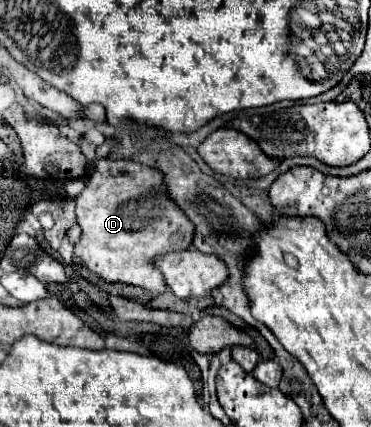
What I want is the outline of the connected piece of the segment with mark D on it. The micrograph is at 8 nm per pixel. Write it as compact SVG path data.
M84 135L80 137L80 149L84 155L92 155L90 161L96 163L90 181L76 197L76 217L82 233L74 245L74 253L104 281L120 281L152 293L164 293L166 281L154 269L152 261L160 253L188 249L194 239L194 223L166 193L164 173L160 169L130 159L98 159L96 145L88 143Z

